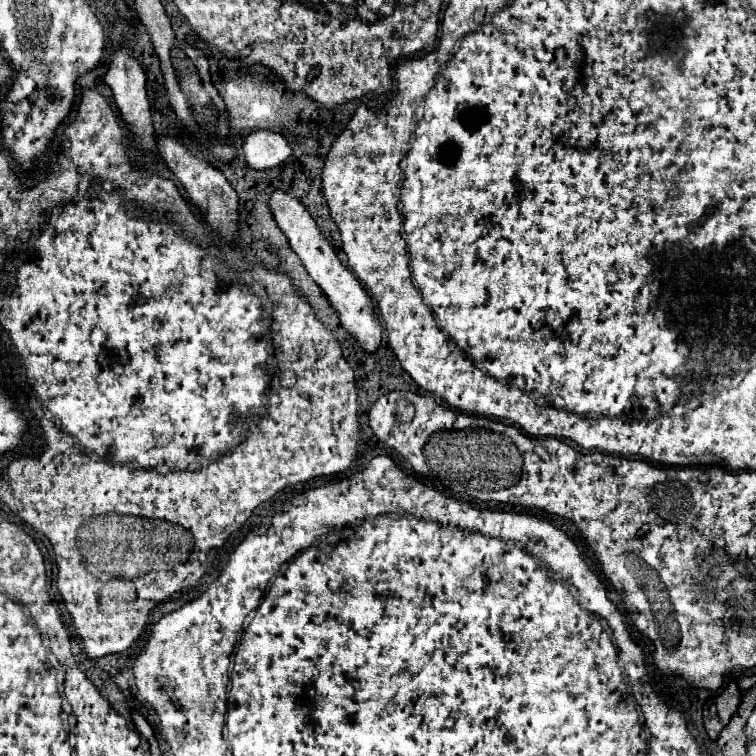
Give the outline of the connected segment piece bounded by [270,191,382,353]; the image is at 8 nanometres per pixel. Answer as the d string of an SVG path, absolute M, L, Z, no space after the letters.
M274 191L270 195L270 209L280 225L280 229L284 231L284 235L288 237L292 249L298 253L298 257L302 259L306 271L310 273L310 277L322 287L322 291L328 295L330 305L336 309L338 319L342 323L342 327L356 339L356 343L362 347L362 351L366 353L376 353L378 347L382 345L382 325L380 325L380 317L374 313L374 305L372 299L368 297L368 293L362 289L360 281L354 277L354 273L350 269L346 269L338 255L334 253L332 245L320 235L314 219L310 217L310 213L298 203L298 199L294 199L290 193L286 191Z

